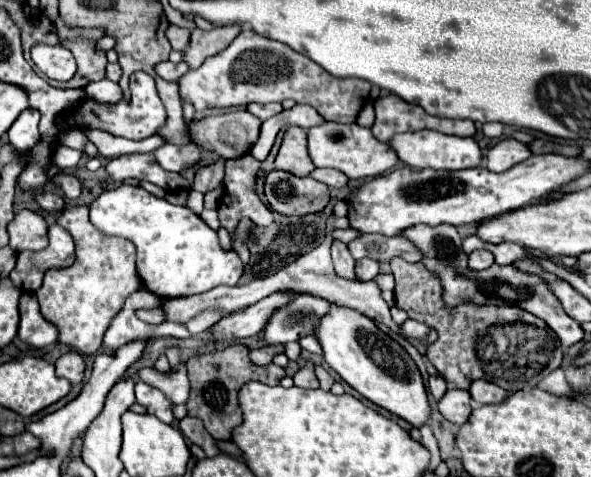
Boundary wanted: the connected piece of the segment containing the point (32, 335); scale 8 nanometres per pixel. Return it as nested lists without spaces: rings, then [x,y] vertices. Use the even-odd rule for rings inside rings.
[[[23,292],[19,298],[19,332],[17,336],[35,348],[45,348],[57,340],[57,328],[49,324],[41,312],[39,312],[39,302],[33,292]]]

